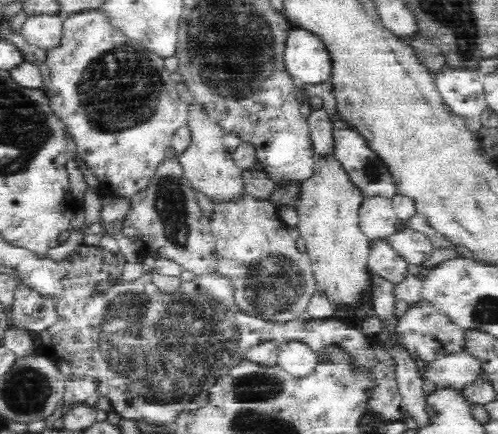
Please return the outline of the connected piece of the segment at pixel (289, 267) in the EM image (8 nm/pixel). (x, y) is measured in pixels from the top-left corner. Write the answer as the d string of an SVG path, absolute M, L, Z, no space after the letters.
M246 190L240 192L239 195L236 195L231 199L222 199L222 197L216 199L216 197L214 197L212 199L212 214L210 214L209 225L211 226L213 238L216 241L216 271L222 274L222 276L225 276L232 283L234 302L240 306L240 310L242 310L244 314L248 314L248 316L256 316L256 318L261 318L262 320L266 320L270 323L286 323L305 316L305 310L307 309L308 302L310 302L310 300L314 297L314 293L317 292L315 280L312 274L312 267L309 263L309 256L298 250L295 240L290 237L290 234L288 233L286 223L280 219L278 209L273 204L270 204L270 202L266 199L262 200L254 197L254 195L250 195L250 193Z

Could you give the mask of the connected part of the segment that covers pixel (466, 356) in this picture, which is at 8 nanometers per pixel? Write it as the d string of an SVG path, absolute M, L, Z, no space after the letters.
M468 351L449 352L426 361L422 368L422 378L432 382L437 389L463 389L482 372L480 361Z

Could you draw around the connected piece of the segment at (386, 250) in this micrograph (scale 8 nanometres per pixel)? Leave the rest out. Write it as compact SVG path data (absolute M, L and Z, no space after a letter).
M374 239L370 243L368 266L370 272L390 282L404 280L408 274L407 262L395 252L387 239Z

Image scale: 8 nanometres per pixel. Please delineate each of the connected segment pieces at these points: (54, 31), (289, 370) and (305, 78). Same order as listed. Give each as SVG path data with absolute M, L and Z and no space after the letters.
M35 15L27 18L20 33L32 48L50 52L62 45L64 22L59 15Z
M301 342L280 343L278 346L278 366L292 378L310 376L319 364L314 353Z
M293 27L284 48L284 63L290 77L302 84L321 84L331 76L329 53L320 37Z

